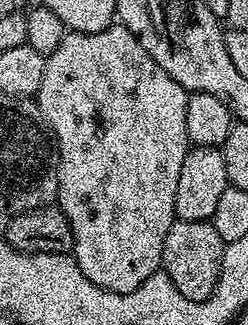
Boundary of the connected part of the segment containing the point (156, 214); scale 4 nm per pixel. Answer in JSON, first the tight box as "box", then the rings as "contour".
{"box":[35,24,190,294],"contour":[[[123,24],[107,26],[102,32],[90,32],[89,34],[77,34],[75,32],[65,33],[62,44],[58,44],[58,48],[54,48],[54,52],[45,57],[42,84],[40,85],[40,91],[35,96],[35,101],[40,107],[44,121],[48,124],[49,131],[54,135],[54,141],[58,151],[58,161],[56,164],[56,171],[58,172],[58,192],[56,193],[55,205],[64,213],[66,220],[70,224],[70,232],[72,233],[71,257],[75,258],[78,268],[82,272],[82,276],[86,276],[86,280],[90,280],[98,288],[109,290],[115,294],[129,294],[130,292],[134,292],[134,288],[138,288],[143,284],[154,271],[161,269],[164,260],[166,232],[170,232],[172,223],[177,221],[176,209],[174,208],[174,195],[178,193],[178,176],[182,172],[182,160],[186,160],[186,156],[190,149],[188,133],[186,132],[186,104],[188,103],[188,96],[189,91],[184,90],[182,84],[178,84],[178,80],[174,80],[174,76],[170,76],[170,72],[162,72],[162,68],[158,68],[154,56],[150,56],[150,52],[146,52],[146,48],[142,48],[142,44],[138,44],[138,40],[125,28],[125,26],[123,26]]]}

